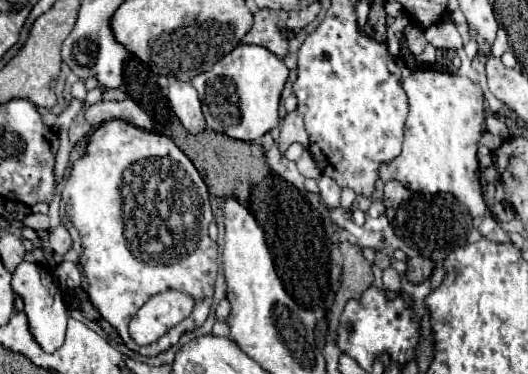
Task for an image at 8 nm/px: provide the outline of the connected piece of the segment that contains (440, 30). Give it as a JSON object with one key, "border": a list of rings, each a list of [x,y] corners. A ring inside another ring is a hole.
{"border":[[[443,21],[443,23],[435,23],[433,27],[425,29],[427,31],[427,41],[433,45],[433,47],[439,47],[439,49],[449,49],[449,51],[459,51],[463,47],[463,41],[461,41],[461,35],[457,33],[457,27],[455,23],[451,21]]]}

